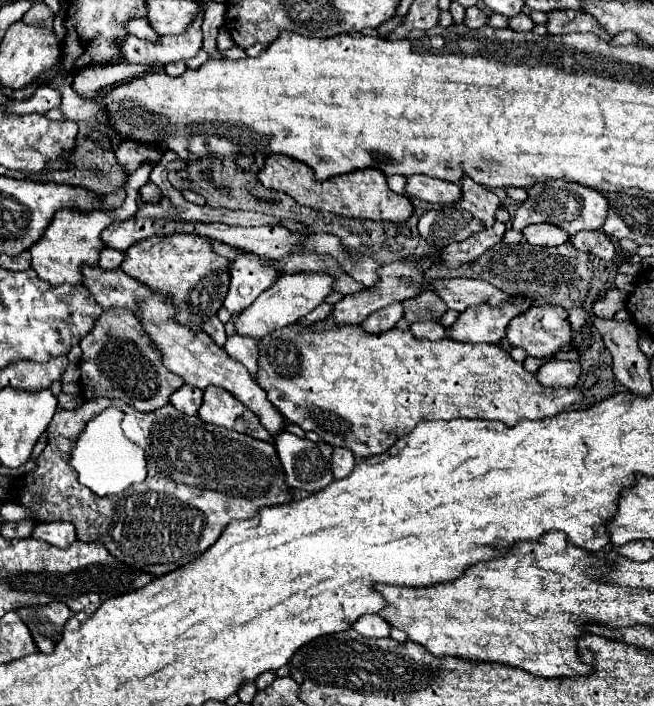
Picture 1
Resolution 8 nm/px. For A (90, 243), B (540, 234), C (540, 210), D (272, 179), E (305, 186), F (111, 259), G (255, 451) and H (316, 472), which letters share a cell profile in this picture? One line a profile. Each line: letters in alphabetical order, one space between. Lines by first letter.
A
B
C
D E
F
G
H

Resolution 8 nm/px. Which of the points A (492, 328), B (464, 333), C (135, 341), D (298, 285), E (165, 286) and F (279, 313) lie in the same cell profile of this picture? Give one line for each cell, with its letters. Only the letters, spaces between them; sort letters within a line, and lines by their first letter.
A B
C
D F
E

